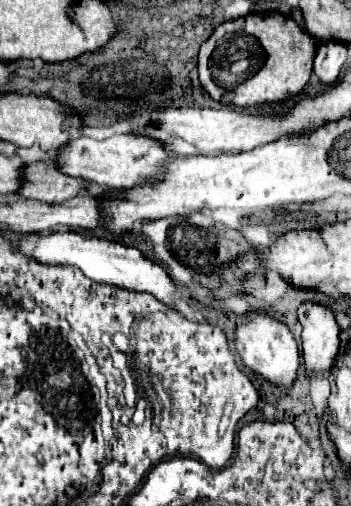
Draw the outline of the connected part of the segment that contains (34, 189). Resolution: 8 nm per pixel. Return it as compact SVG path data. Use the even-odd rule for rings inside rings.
M36 161L26 165L22 171L22 181L24 185L20 185L16 195L44 203L62 203L80 195L88 187L86 181L62 175L50 161Z

